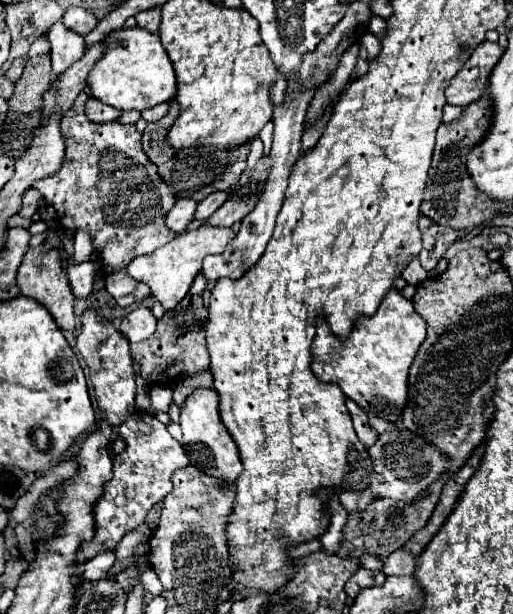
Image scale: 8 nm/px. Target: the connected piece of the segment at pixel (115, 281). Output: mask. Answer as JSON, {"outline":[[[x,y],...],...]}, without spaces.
{"outline":[[[81,92],[79,98],[73,102],[71,110],[65,112],[61,128],[63,128],[67,152],[61,170],[51,178],[35,182],[33,188],[37,188],[45,196],[45,200],[55,206],[57,216],[65,226],[65,230],[69,232],[89,230],[93,234],[97,256],[101,258],[103,264],[107,292],[117,300],[121,308],[127,308],[133,302],[141,302],[151,294],[143,282],[137,282],[127,274],[127,266],[135,256],[153,254],[159,246],[165,246],[177,236],[173,230],[165,226],[165,214],[175,204],[177,196],[169,190],[169,186],[159,176],[157,166],[143,152],[141,132],[137,132],[135,128],[127,128],[119,122],[111,122],[111,124],[89,122],[85,116],[85,102],[87,102],[87,92]]]}

